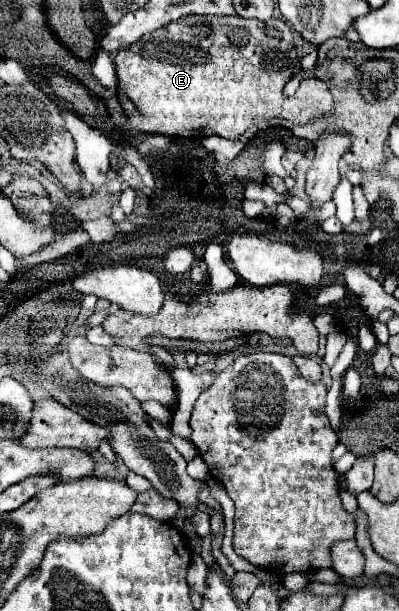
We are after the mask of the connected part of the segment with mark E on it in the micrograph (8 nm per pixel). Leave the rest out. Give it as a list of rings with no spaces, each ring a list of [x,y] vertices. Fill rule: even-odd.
[[[186,16],[178,22],[170,22],[164,28],[144,34],[140,42],[120,50],[114,58],[118,74],[118,98],[130,118],[134,132],[154,132],[182,138],[206,138],[216,134],[230,140],[242,136],[250,126],[258,124],[260,118],[284,118],[292,124],[308,124],[332,114],[334,100],[322,80],[306,79],[292,98],[282,94],[284,84],[294,74],[294,64],[296,48],[292,42],[292,30],[284,20],[274,18],[274,26],[268,26],[240,16]],[[216,28],[224,28],[224,34],[212,32]]]

